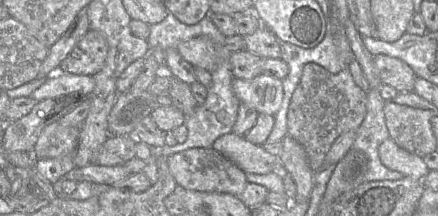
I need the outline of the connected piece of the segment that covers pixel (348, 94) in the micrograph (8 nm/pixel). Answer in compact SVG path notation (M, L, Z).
M316 63L304 65L289 104L287 135L304 148L313 172L325 166L325 156L341 134L358 129L366 115L366 103L367 92L355 83L348 67L333 74Z

